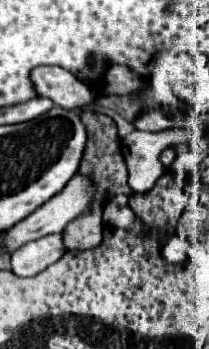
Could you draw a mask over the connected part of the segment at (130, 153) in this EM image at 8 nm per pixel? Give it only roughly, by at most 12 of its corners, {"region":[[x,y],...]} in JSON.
{"region":[[134,131],[122,139],[130,187],[146,193],[164,169],[166,147],[186,143],[186,131]]}

